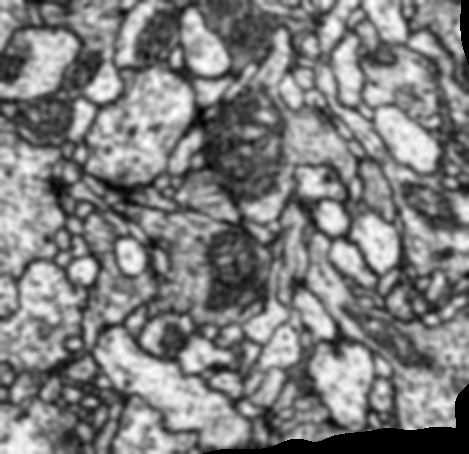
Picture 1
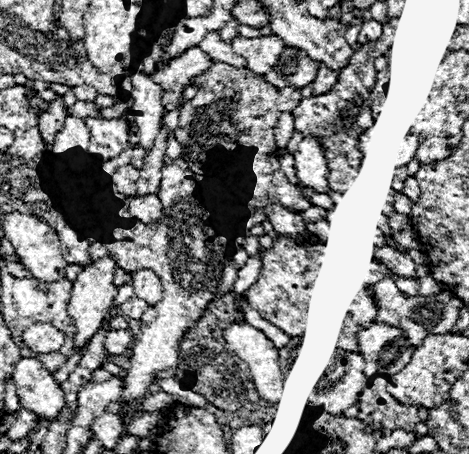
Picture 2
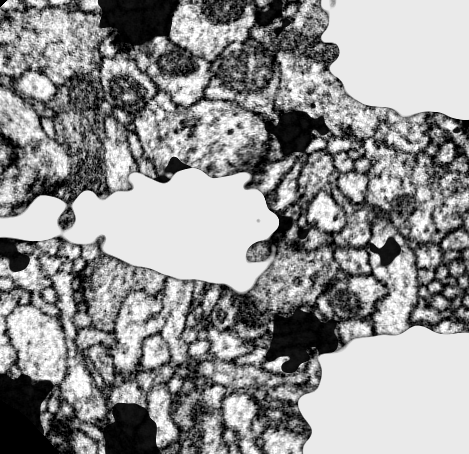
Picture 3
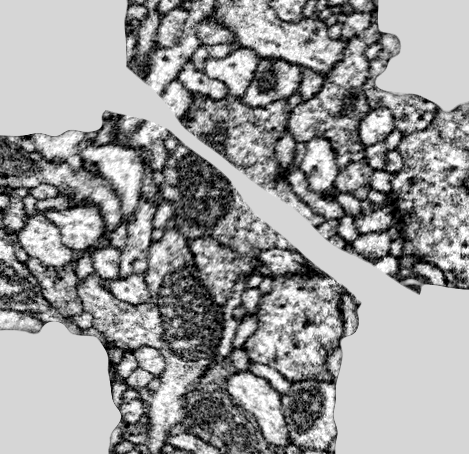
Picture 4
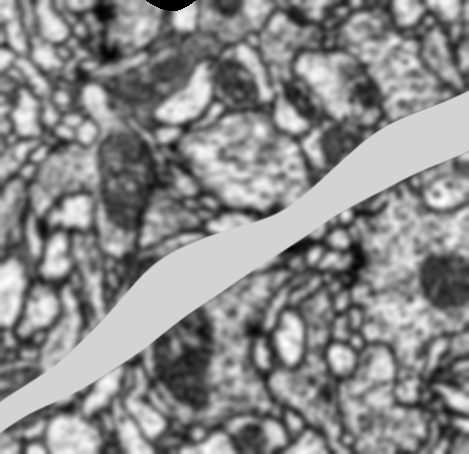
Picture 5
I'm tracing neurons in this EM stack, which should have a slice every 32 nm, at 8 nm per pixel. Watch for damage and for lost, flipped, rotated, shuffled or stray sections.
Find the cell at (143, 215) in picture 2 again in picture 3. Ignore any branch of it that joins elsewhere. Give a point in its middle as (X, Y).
(140, 316)

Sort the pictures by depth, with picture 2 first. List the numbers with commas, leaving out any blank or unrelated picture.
2, 4, 5, 1, 3

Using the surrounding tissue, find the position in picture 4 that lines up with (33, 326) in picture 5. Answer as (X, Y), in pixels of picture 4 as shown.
(61, 214)

